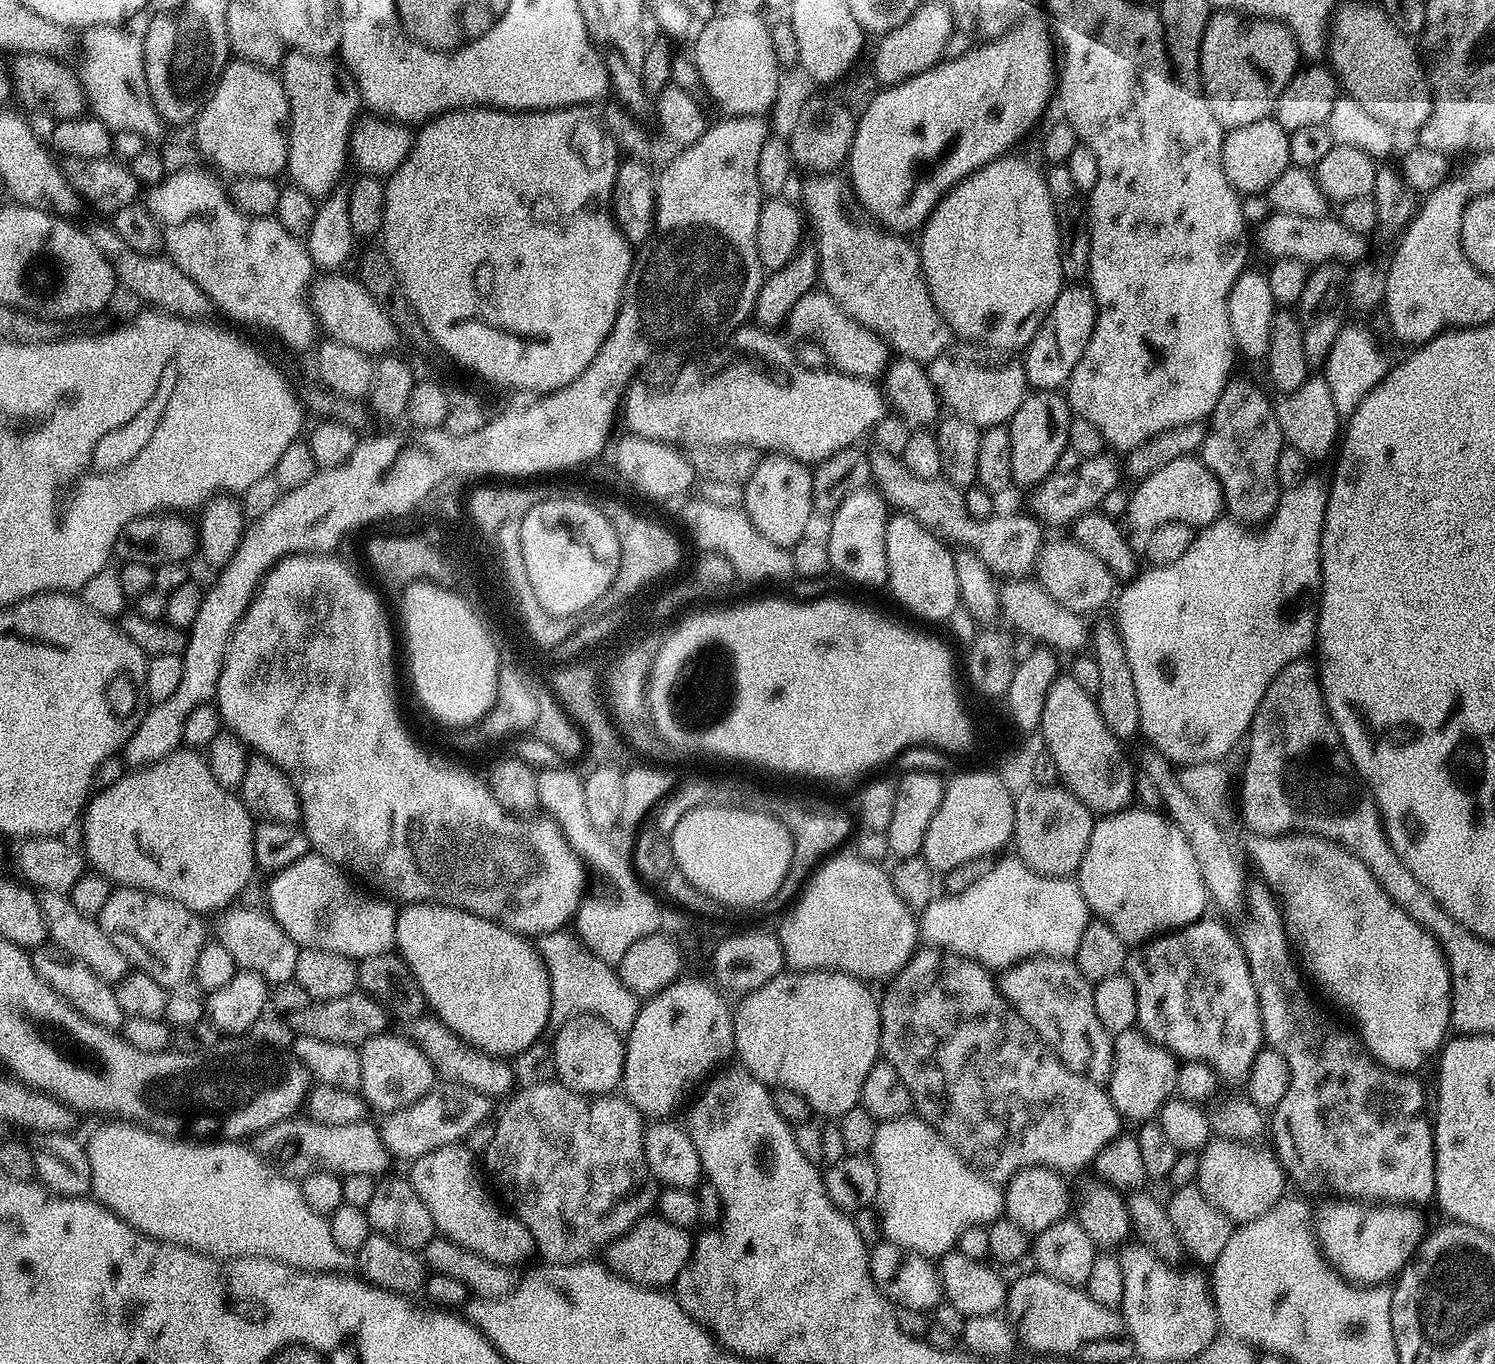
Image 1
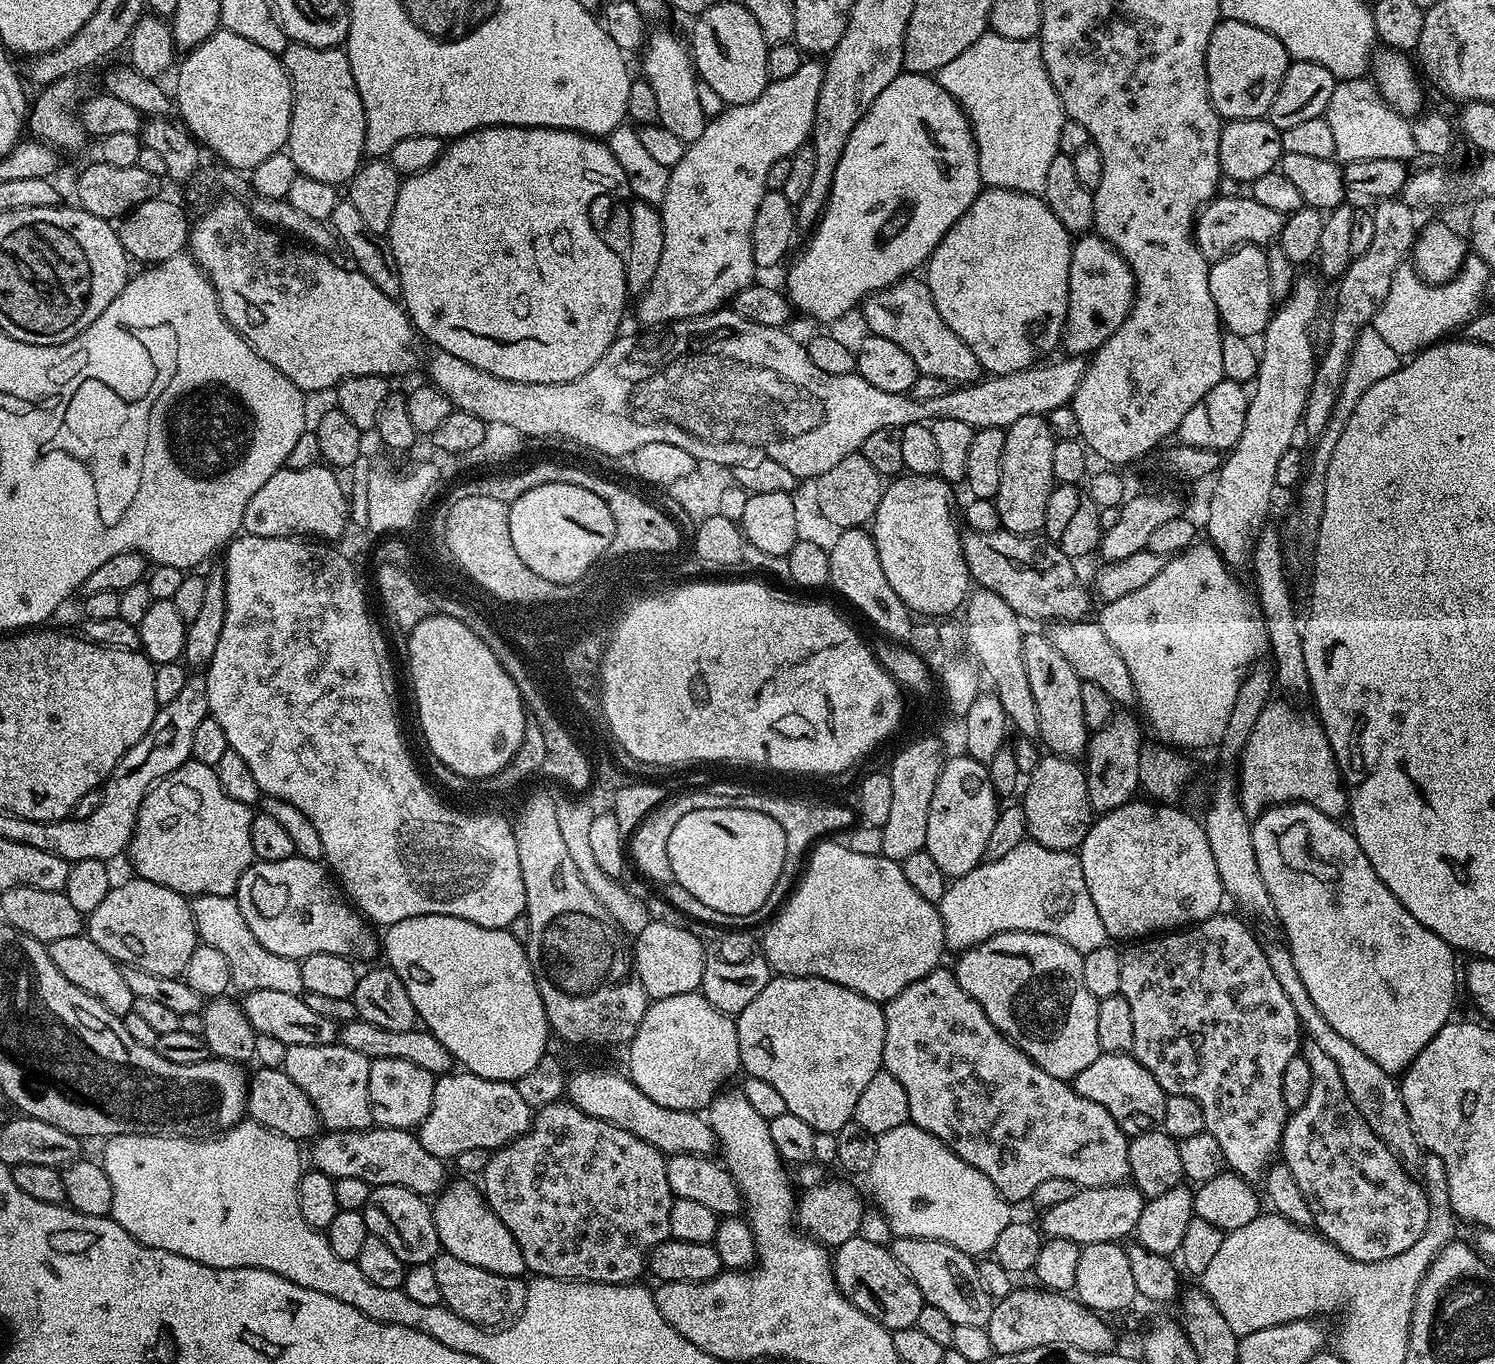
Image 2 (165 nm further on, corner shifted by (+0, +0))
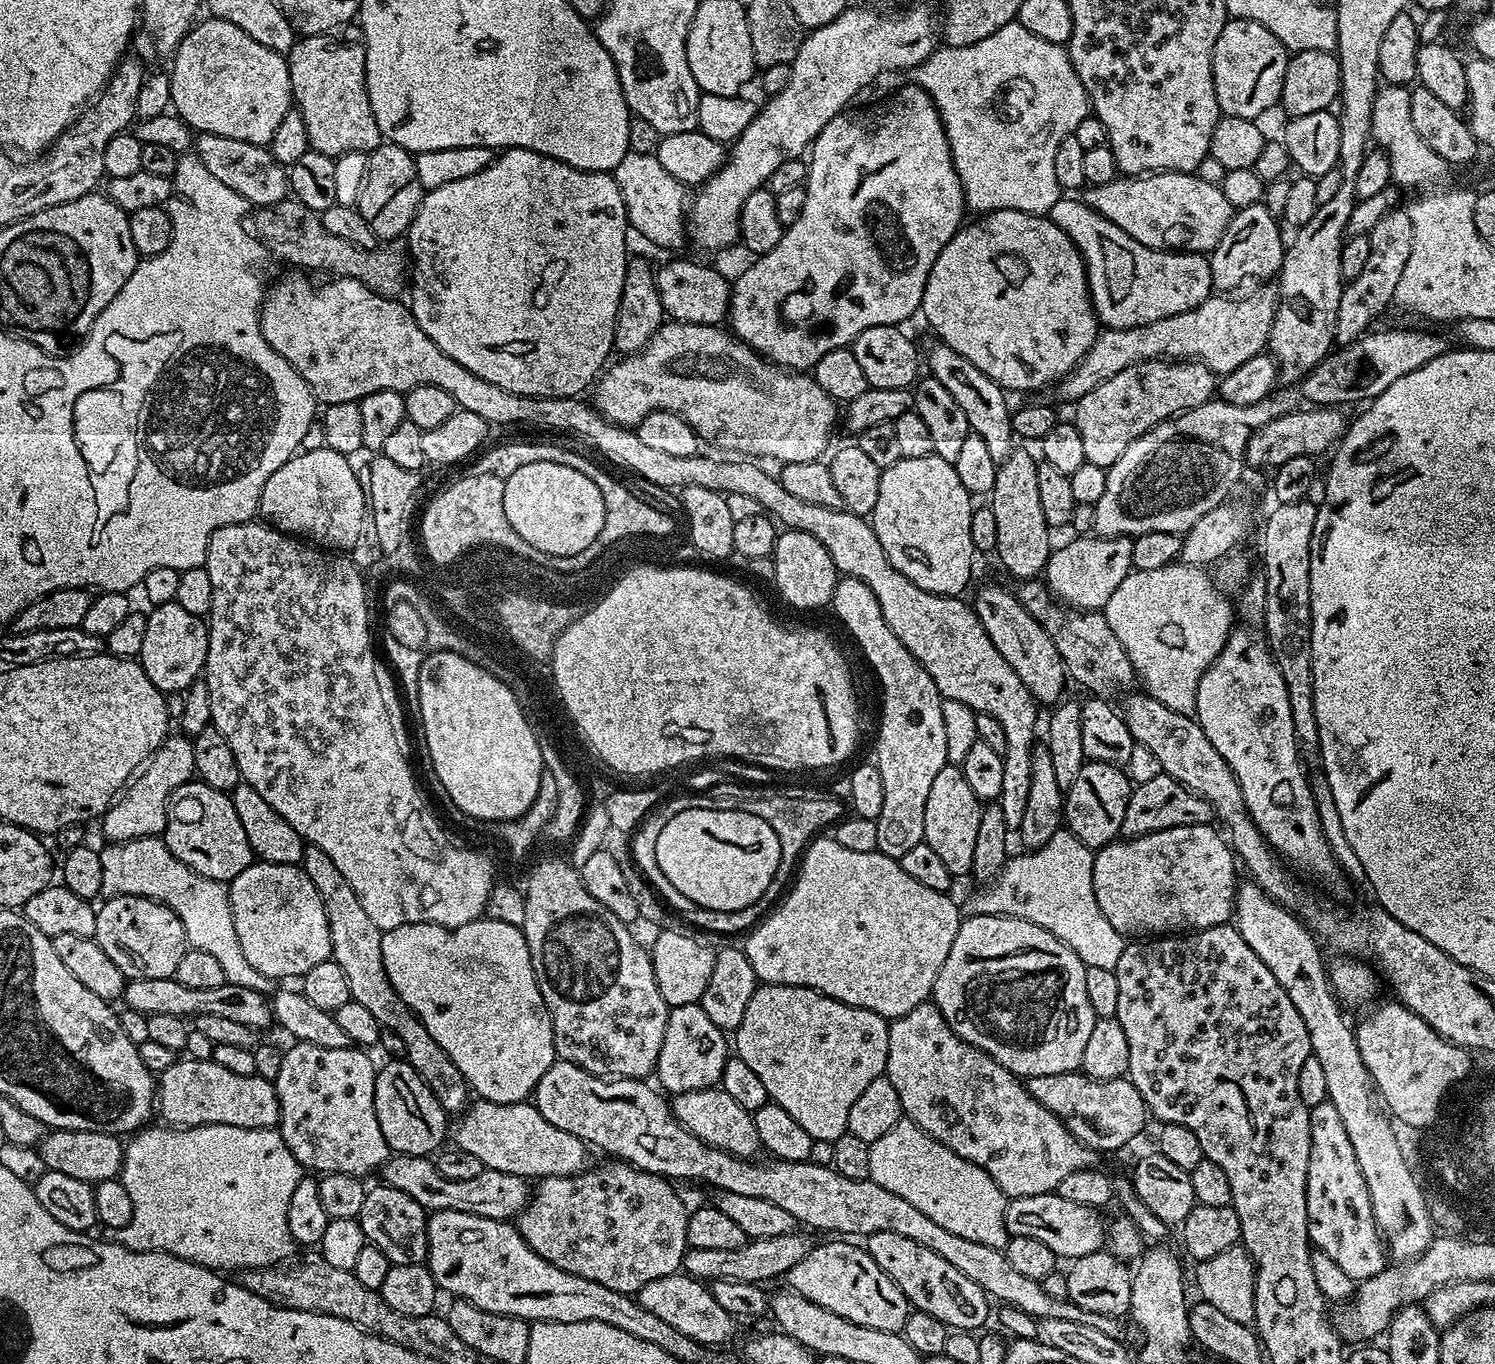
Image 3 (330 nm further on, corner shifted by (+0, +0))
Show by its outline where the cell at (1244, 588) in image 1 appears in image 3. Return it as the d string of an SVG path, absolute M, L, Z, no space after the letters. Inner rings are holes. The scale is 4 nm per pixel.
M1177 562L1162 566L1162 570L1129 572L1122 586L1110 594L1110 602L1106 602L1102 611L1106 622L1110 622L1110 630L1114 630L1114 638L1122 642L1122 650L1126 650L1139 683L1144 683L1143 691L1162 702L1162 706L1178 714L1192 716L1196 710L1200 679L1218 658L1234 627L1234 608L1230 602L1228 605L1228 600L1229 597L1217 588L1207 567L1199 568Z

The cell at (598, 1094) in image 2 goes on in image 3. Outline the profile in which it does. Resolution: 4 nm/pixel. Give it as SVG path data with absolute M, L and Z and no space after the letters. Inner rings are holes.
M557 1059L550 1070L542 1074L534 1093L534 1103L550 1126L558 1126L558 1130L574 1134L585 1145L601 1148L608 1152L604 1154L609 1157L624 1160L655 1176L663 1176L673 1182L701 1180L720 1192L746 1194L746 1198L766 1198L766 1202L774 1202L774 1206L787 1210L797 1225L809 1224L820 1232L828 1232L824 1234L866 1238L871 1232L890 1230L890 1234L914 1238L914 1242L922 1242L922 1246L946 1258L946 1262L950 1262L950 1266L955 1266L961 1274L966 1274L966 1278L978 1282L986 1295L993 1301L1001 1300L1001 1305L1022 1310L1037 1320L1067 1318L1069 1322L1086 1322L1086 1326L1103 1330L1110 1334L1110 1338L1125 1335L1123 1319L1090 1314L1090 1310L1082 1310L1082 1306L1073 1304L1069 1299L1050 1298L1041 1281L1026 1278L1010 1266L1010 1258L1006 1258L1003 1250L950 1234L950 1230L938 1226L934 1218L922 1214L918 1206L910 1206L906 1198L890 1194L890 1190L878 1186L872 1179L842 1178L835 1168L811 1162L768 1158L765 1164L755 1164L755 1159L732 1156L726 1150L711 1148L677 1122L669 1101L653 1088L643 1079L595 1076L582 1070L582 1066Z

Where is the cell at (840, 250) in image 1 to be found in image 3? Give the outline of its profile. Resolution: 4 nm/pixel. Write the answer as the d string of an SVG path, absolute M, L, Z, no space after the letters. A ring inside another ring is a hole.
M939 342L933 344L928 356L926 352L927 371L938 382L942 382L942 386L946 386L946 390L954 397L954 402L962 406L969 429L977 432L982 442L986 442L986 446L990 449L990 458L998 462L1007 459L1014 449L1014 437L1012 435L1012 412L1010 407L1008 408L1007 398L1009 397L1005 389L998 387L990 378L986 378L982 370L966 362L966 358L958 354L958 350L950 350L950 346Z

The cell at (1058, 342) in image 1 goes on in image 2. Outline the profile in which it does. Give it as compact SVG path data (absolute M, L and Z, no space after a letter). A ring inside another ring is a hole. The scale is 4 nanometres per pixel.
M1084 234L1072 245L1068 279L1068 317L1062 333L1062 348L1068 354L1091 354L1101 348L1122 326L1136 299L1136 279L1130 266L1101 236Z

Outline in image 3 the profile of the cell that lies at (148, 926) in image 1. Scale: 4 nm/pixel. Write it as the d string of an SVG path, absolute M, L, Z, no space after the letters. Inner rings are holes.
M110 896L103 901L104 905L96 908L96 935L94 939L107 956L122 970L128 980L142 978L173 978L178 970L178 962L182 962L182 954L190 945L186 938L186 930L182 926L182 918L170 910L160 900L151 900L145 896Z

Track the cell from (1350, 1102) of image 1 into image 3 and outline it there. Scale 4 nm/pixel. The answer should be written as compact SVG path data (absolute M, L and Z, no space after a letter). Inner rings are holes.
M1330 1103L1319 1104L1310 1109L1310 1166L1306 1170L1306 1210L1308 1211L1308 1239L1319 1251L1325 1252L1330 1258L1334 1258L1334 1262L1338 1262L1338 1266L1342 1270L1346 1270L1346 1274L1350 1274L1350 1278L1354 1281L1369 1280L1374 1278L1374 1274L1378 1274L1386 1267L1386 1245L1380 1235L1380 1227L1376 1224L1376 1214L1372 1209L1372 1198L1370 1190L1366 1184L1366 1178L1362 1174L1362 1166L1358 1164L1358 1158L1354 1152L1354 1146L1350 1144L1350 1134L1346 1132L1346 1126L1342 1124L1342 1117L1338 1114L1338 1110Z

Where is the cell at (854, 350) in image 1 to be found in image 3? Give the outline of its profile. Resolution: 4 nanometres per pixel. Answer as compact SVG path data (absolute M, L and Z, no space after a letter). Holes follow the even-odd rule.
M672 260L656 268L658 298L662 298L664 315L677 324L725 323L728 306L732 303L732 284L716 268L696 260Z

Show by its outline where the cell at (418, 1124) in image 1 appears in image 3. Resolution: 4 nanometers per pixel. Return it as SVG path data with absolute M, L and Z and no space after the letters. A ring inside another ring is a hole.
M476 1098L459 1113L457 1120L460 1121L455 1121L450 1132L451 1143L466 1150L466 1154L476 1155L485 1168L525 1178L543 1178L577 1176L589 1163L589 1149L584 1141L566 1134L566 1130L558 1130L558 1126L550 1126L532 1102L499 1104Z

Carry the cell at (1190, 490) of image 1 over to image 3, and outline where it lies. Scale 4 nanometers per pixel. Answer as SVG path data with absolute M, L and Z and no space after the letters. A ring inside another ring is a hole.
M1080 534L1072 539L1076 540L1051 549L1043 579L1059 603L1077 610L1103 610L1106 602L1110 602L1110 594L1114 594L1133 571L1132 540L1126 536L1109 538L1099 534Z

